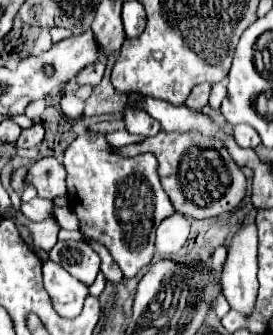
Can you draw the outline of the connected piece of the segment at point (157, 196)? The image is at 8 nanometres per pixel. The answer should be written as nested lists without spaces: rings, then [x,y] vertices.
[[[78,132],[64,154],[64,166],[68,170],[68,196],[80,220],[80,232],[100,240],[124,272],[124,278],[132,278],[132,272],[140,272],[152,262],[156,254],[154,232],[164,218],[174,214],[162,190],[154,154],[140,154],[134,158],[110,154],[104,134]]]

